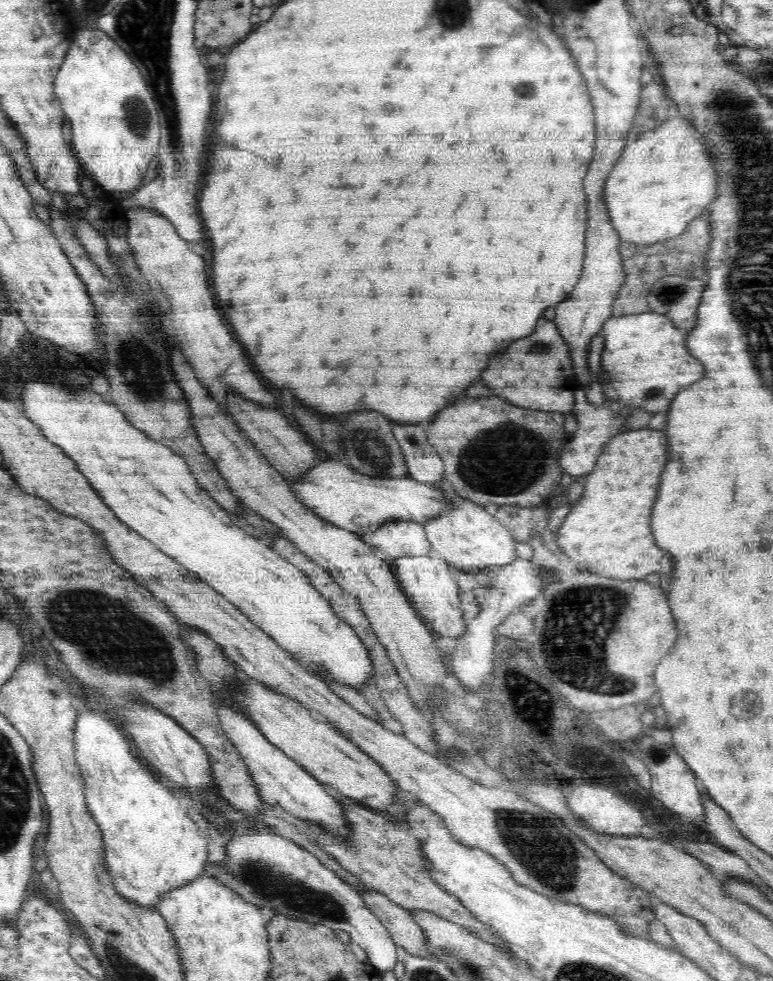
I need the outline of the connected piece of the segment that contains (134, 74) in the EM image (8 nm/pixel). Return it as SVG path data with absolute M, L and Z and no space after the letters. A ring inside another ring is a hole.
M79 28L73 33L72 45L53 85L65 118L70 122L75 156L82 160L85 173L92 174L95 182L110 193L137 191L142 187L148 164L157 156L161 126L151 93L130 56L105 32Z

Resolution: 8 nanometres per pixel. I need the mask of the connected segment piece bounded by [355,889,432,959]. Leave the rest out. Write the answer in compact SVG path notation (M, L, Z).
M355 889L363 903L374 916L389 930L394 943L413 956L431 958L432 953L426 947L423 930L417 926L411 914L405 908L392 902L386 895L374 889Z

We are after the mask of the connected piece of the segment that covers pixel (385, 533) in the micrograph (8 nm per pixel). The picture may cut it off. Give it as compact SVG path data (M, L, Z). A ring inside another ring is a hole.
M406 520L384 522L376 531L360 535L360 540L385 550L391 557L426 556L431 548L423 524Z

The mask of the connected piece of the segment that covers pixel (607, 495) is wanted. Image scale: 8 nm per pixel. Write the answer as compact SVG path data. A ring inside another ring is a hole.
M630 430L614 436L604 446L594 470L586 476L582 498L570 507L568 516L554 537L560 552L566 554L579 570L618 580L638 580L654 572L668 572L672 568L670 554L662 552L654 544L650 532L650 514L660 484L660 472L668 460L666 450L666 436L658 430Z

